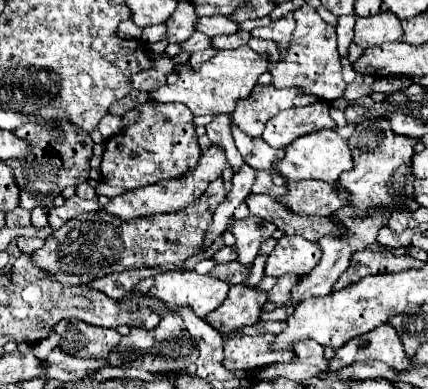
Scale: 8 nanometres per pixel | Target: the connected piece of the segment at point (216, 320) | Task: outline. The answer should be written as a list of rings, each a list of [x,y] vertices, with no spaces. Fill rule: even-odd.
[[[236,284],[232,286],[226,302],[222,302],[218,310],[206,316],[206,322],[214,326],[220,334],[226,334],[230,330],[238,330],[242,326],[258,322],[266,302],[268,292],[260,292],[258,288],[246,284]]]

